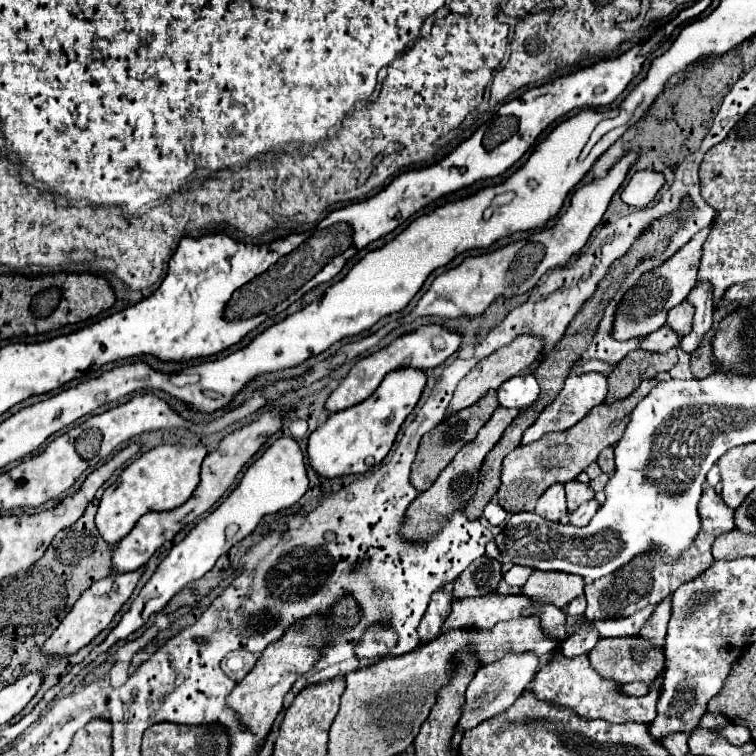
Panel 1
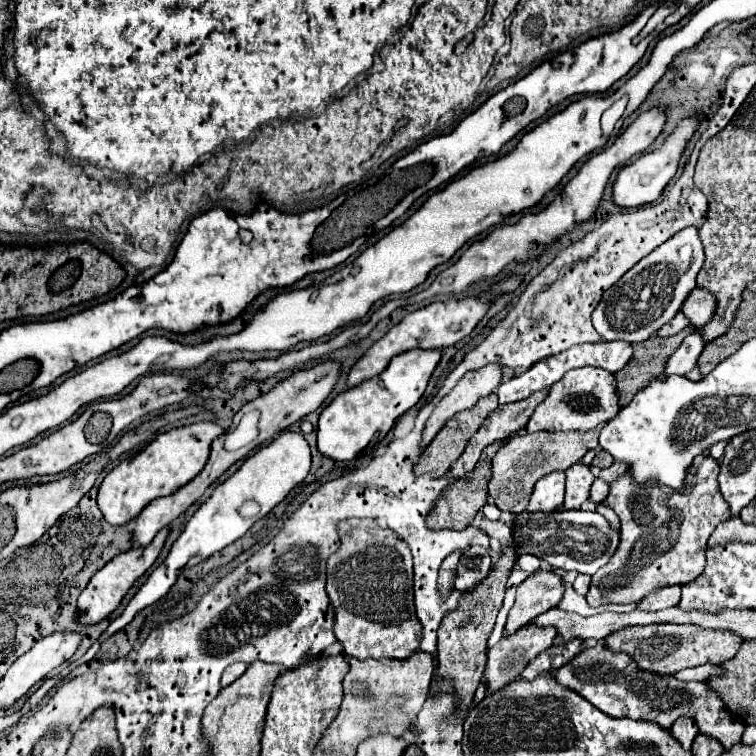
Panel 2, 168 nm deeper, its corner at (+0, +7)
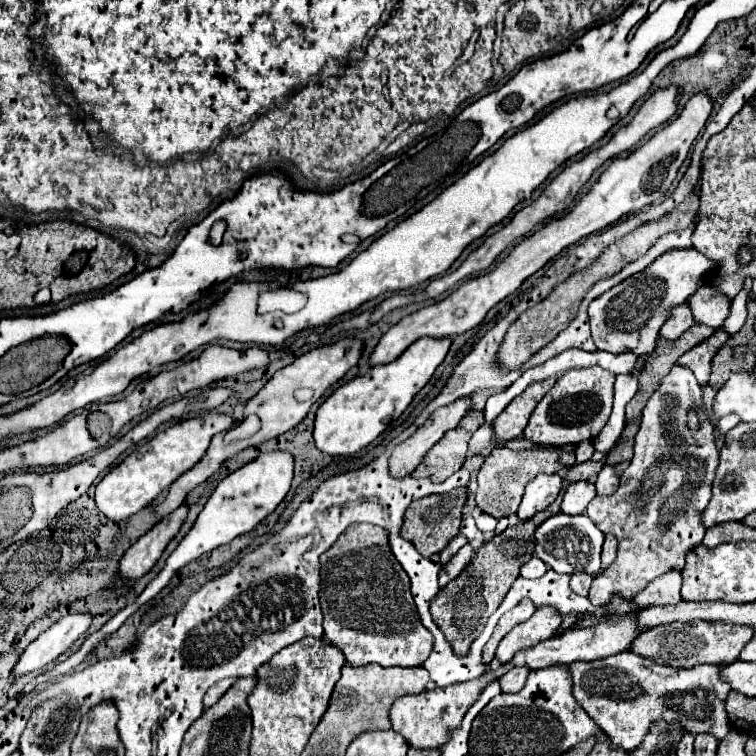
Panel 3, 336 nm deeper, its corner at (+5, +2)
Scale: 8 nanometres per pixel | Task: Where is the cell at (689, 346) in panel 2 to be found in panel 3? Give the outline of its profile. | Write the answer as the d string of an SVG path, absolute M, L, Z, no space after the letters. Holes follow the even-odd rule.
M676 364L670 370L670 374L662 380L660 388L650 396L646 408L642 410L642 424L634 444L634 458L620 478L620 488L610 496L596 496L586 508L588 518L604 534L614 534L618 540L618 556L614 564L592 582L588 600L594 606L604 606L616 592L620 592L624 598L634 598L654 578L670 570L684 568L686 552L692 546L700 544L704 538L704 526L700 516L712 496L716 466L718 466L718 448L714 442L714 426L702 404L702 388L688 368ZM690 408L694 408L698 412L698 418L702 420L698 430L688 428Z

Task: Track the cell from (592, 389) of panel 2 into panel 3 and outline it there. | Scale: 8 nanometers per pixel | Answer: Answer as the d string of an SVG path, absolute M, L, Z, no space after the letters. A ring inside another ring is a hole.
M598 366L564 372L532 412L524 436L542 446L580 444L584 440L594 440L600 434L600 430L606 426L608 416L612 412L614 378L616 376L612 372L606 372L604 368Z

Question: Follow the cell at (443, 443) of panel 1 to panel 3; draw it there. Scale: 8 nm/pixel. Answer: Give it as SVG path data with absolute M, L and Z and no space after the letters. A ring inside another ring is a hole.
M468 412L458 428L446 432L438 444L434 444L434 450L424 456L422 464L412 472L414 478L428 478L432 482L444 482L454 472L458 472L466 460L468 452L468 440L470 436L484 424L482 412Z

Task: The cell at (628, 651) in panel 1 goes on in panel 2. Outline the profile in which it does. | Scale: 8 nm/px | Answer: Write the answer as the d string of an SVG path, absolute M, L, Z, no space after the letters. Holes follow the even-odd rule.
M639 625L639 627L625 627L623 631L611 633L605 639L605 647L615 653L627 653L631 655L641 669L653 671L657 675L673 675L679 669L685 667L697 667L705 663L721 665L723 661L731 659L739 645L743 643L741 637L737 637L731 631L711 631L697 625Z

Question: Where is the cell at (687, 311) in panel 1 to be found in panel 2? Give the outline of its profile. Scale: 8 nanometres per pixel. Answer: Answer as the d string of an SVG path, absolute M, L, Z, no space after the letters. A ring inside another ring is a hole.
M695 287L695 291L691 291L691 295L685 299L681 311L695 329L701 329L715 313L715 297L709 291Z

